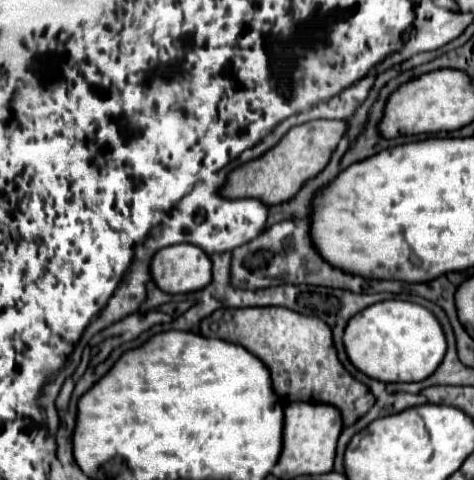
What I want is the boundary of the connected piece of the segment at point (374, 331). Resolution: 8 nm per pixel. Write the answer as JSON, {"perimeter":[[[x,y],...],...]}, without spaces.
{"perimeter":[[[381,301],[353,315],[343,331],[349,361],[361,373],[383,383],[411,383],[427,379],[441,363],[447,347],[445,335],[431,311],[409,301]]]}

